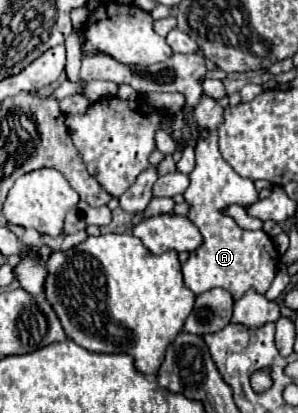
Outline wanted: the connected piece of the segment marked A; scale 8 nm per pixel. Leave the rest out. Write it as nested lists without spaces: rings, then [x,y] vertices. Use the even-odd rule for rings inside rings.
[[[204,94],[200,96],[198,106],[192,110],[194,132],[198,134],[194,148],[196,168],[188,174],[190,184],[184,192],[184,198],[192,206],[188,218],[202,232],[204,244],[192,252],[192,258],[186,260],[186,264],[182,264],[182,274],[184,274],[184,284],[194,294],[202,294],[212,286],[220,286],[232,292],[234,298],[238,300],[248,288],[256,288],[260,294],[268,290],[268,286],[274,280],[274,274],[278,272],[280,254],[268,234],[244,230],[230,216],[222,214],[224,208],[236,204],[238,200],[258,198],[258,190],[254,188],[254,182],[238,176],[226,164],[226,160],[222,160],[222,154],[218,152],[218,124],[222,124],[222,112],[224,112],[222,106]],[[200,132],[208,132],[208,136],[200,136]]]

